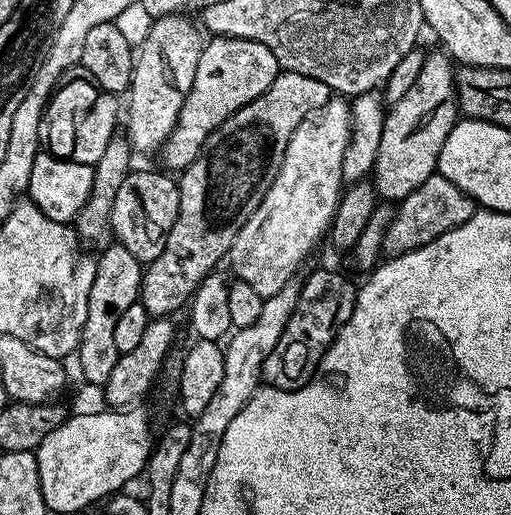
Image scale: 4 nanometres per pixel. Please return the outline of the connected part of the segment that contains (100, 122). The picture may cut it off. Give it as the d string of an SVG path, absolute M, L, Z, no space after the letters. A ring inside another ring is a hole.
M77 85L74 91L65 92L58 90L50 98L48 108L45 112L43 124L44 134L47 136L47 151L57 159L70 159L76 163L97 163L99 157L107 150L107 145L118 134L117 131L117 99L116 94L108 91L98 90L97 96L93 96L94 88L89 85Z

